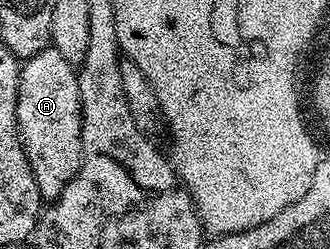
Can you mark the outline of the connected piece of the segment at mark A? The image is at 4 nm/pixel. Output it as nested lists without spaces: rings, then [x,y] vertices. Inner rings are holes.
[[[52,45],[21,64],[16,121],[36,177],[36,189],[40,189],[43,200],[58,199],[82,164],[82,102],[75,64],[64,61]]]

